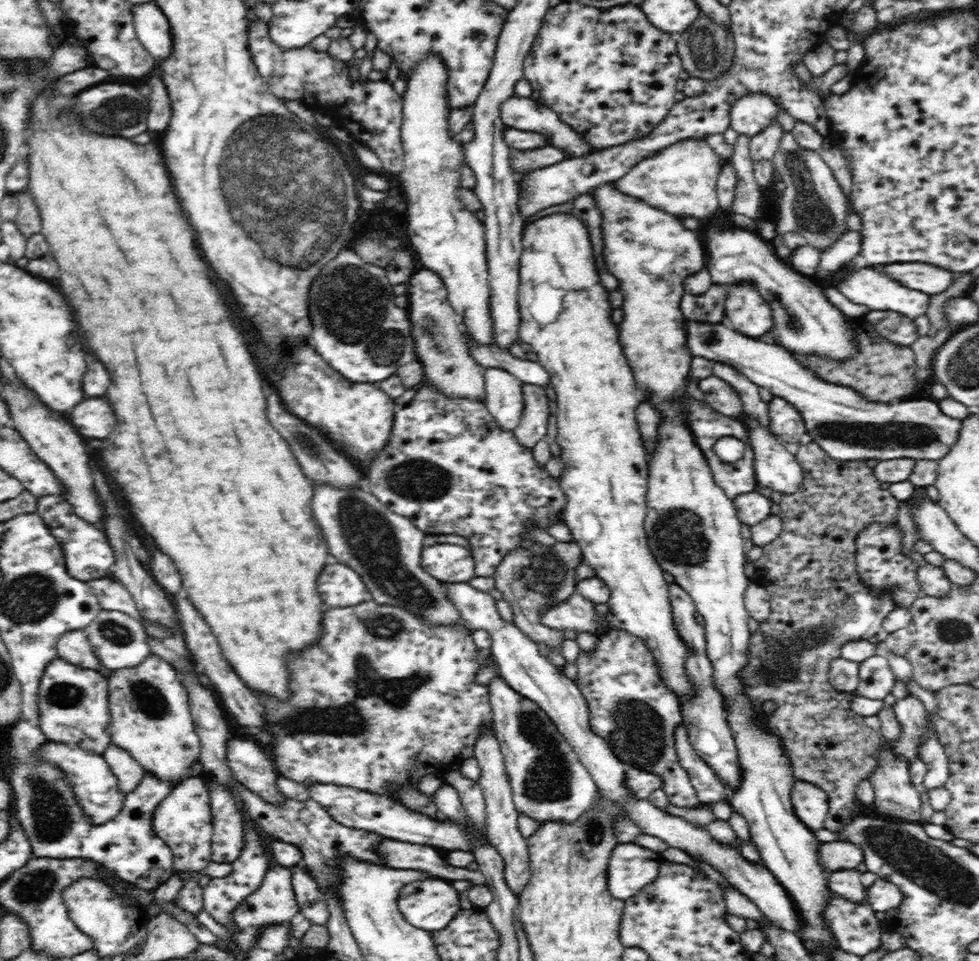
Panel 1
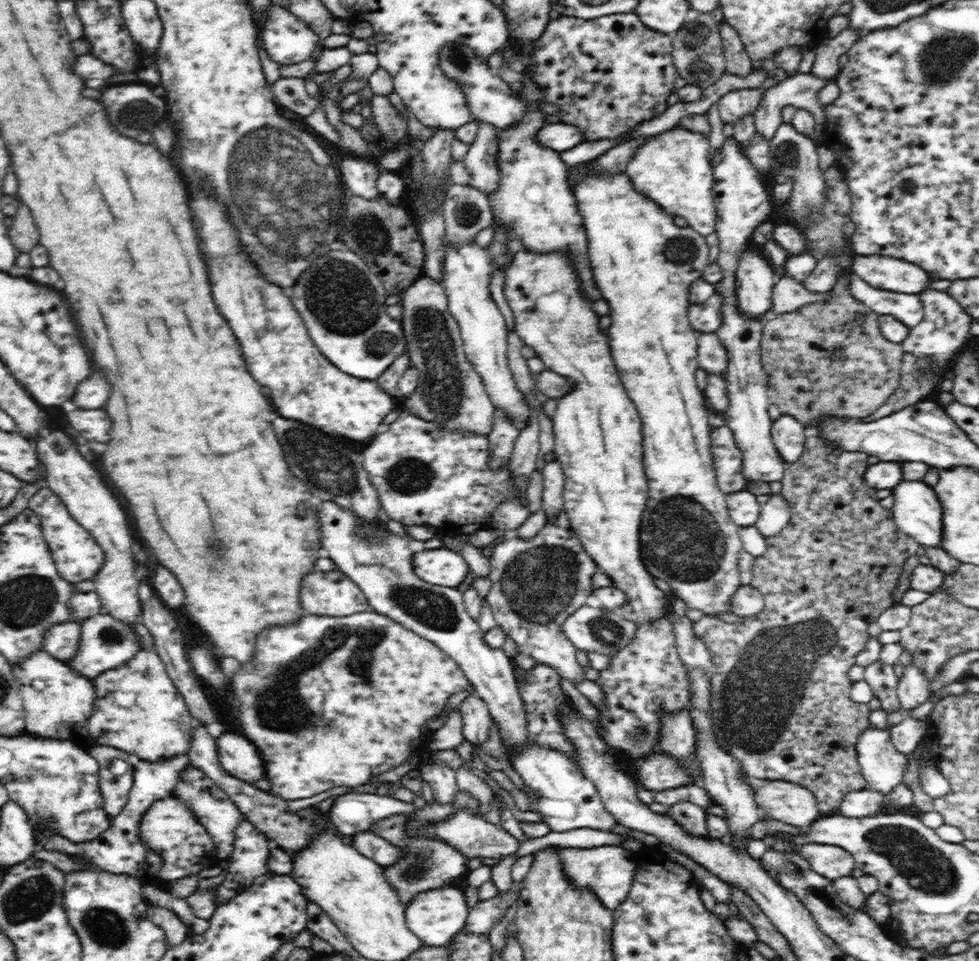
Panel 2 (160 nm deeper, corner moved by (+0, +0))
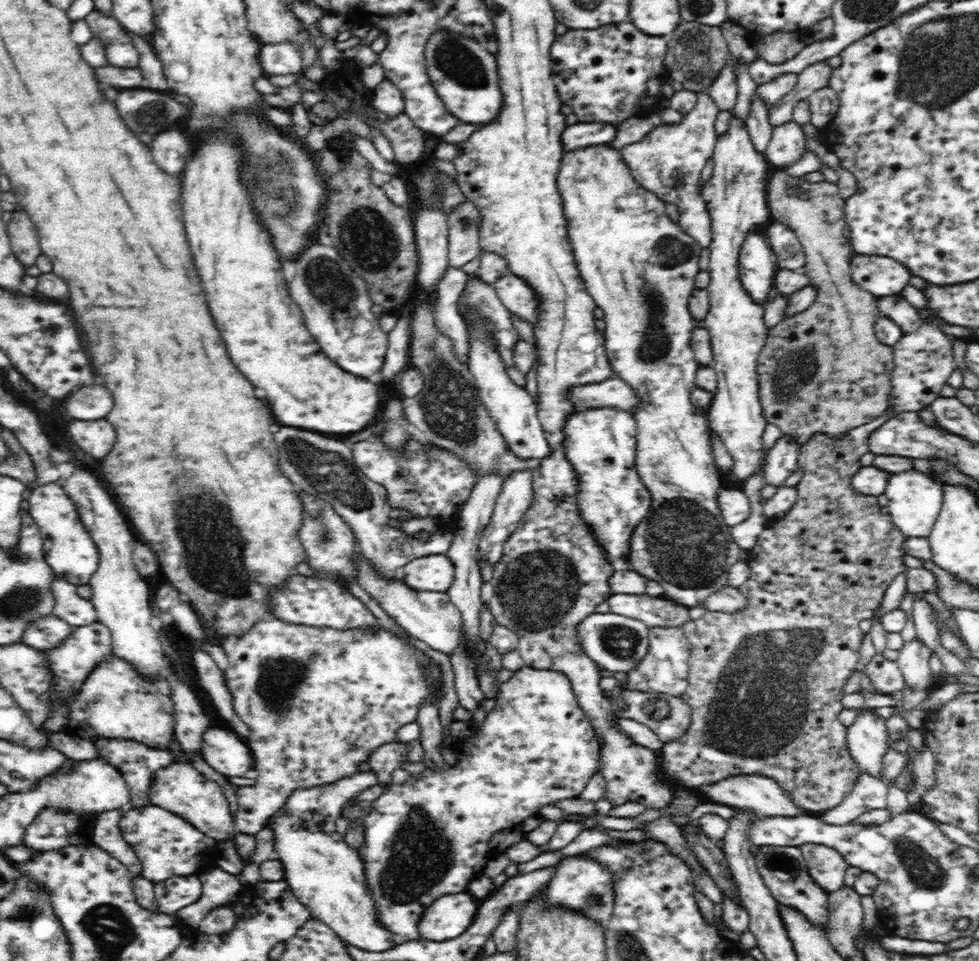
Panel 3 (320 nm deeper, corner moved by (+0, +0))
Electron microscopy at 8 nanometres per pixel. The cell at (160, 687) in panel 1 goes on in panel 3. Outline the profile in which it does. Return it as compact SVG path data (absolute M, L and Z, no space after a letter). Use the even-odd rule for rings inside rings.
M116 656L100 661L89 672L72 701L69 731L82 739L133 740L166 749L175 734L176 718L169 682L158 676L148 680L129 662Z

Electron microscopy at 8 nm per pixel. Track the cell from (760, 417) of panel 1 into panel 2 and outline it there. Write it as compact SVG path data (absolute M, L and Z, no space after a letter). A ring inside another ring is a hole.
M702 333L697 340L699 368L723 376L728 366L728 354L716 333Z

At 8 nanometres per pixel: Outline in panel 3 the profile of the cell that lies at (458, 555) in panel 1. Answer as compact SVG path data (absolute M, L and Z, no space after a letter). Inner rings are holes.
M445 554L414 558L401 566L400 579L414 590L447 592L455 577L453 562Z

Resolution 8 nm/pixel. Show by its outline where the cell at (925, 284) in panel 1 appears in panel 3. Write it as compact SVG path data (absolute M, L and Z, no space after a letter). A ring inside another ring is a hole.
M856 254L851 261L854 283L876 298L900 296L911 277L910 269L886 256Z

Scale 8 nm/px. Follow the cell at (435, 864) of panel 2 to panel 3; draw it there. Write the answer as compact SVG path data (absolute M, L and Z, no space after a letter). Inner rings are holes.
M525 666L502 683L499 686L499 692L500 694L496 698L497 707L486 714L484 722L478 728L475 725L472 738L468 738L468 740L458 739L454 747L451 748L458 757L458 764L452 764L451 766L446 763L446 766L440 772L433 772L433 770L426 768L422 774L411 775L408 781L403 784L390 784L377 799L369 802L371 811L363 819L364 842L357 848L357 853L364 865L369 895L374 899L377 908L377 919L384 928L398 936L401 942L420 939L420 933L418 933L420 916L424 914L424 910L436 898L440 898L444 894L466 892L468 884L483 874L484 864L490 858L493 858L493 854L490 854L492 851L490 851L489 842L494 834L506 829L518 828L526 818L540 815L538 810L542 806L550 806L550 804L553 805L558 800L578 797L599 768L599 742L595 739L595 733L590 721L588 721L588 716L584 714L584 710L578 705L578 700L574 695L568 677L553 670L536 670Z

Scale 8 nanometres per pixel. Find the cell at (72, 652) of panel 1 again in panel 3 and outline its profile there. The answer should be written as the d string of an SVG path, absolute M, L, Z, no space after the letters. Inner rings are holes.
M57 616L40 617L25 626L21 642L38 650L49 651L65 641L73 630L71 624Z

